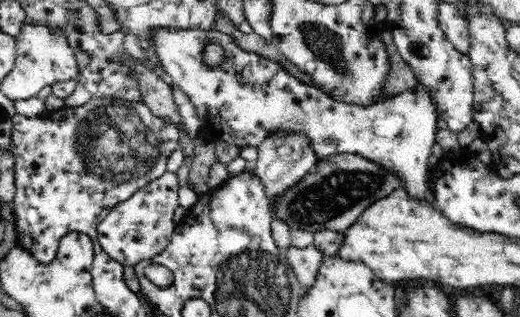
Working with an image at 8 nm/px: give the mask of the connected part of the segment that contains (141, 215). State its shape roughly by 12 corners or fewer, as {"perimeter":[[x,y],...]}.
{"perimeter":[[167,170],[108,212],[103,251],[136,266],[176,228],[178,175]]}

